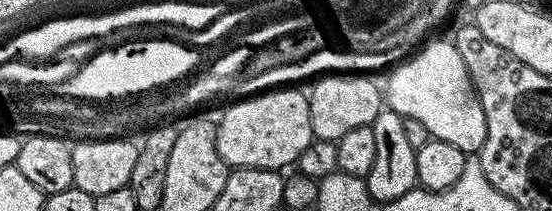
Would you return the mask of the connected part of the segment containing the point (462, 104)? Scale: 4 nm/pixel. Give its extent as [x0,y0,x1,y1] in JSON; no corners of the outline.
[385,39,487,153]

